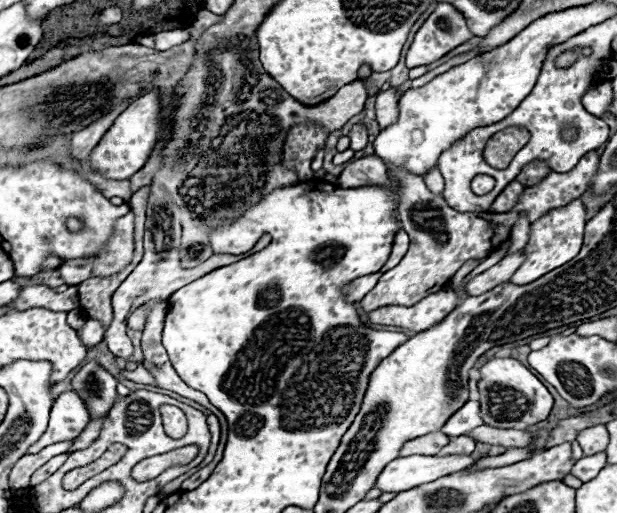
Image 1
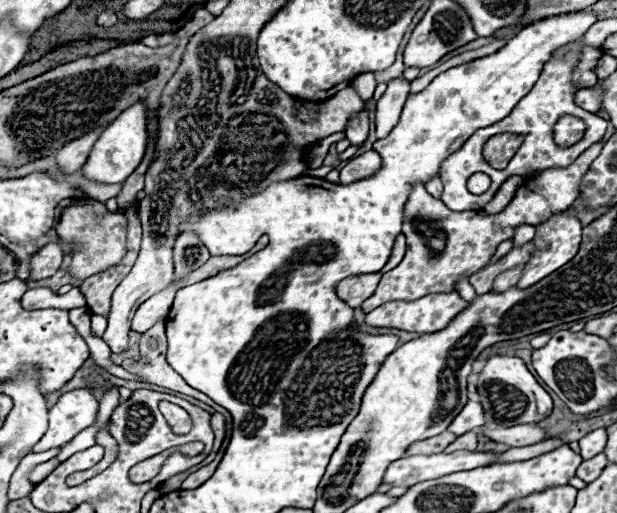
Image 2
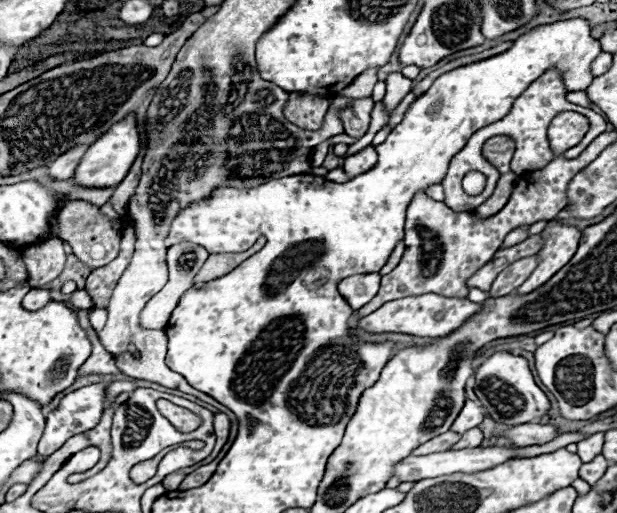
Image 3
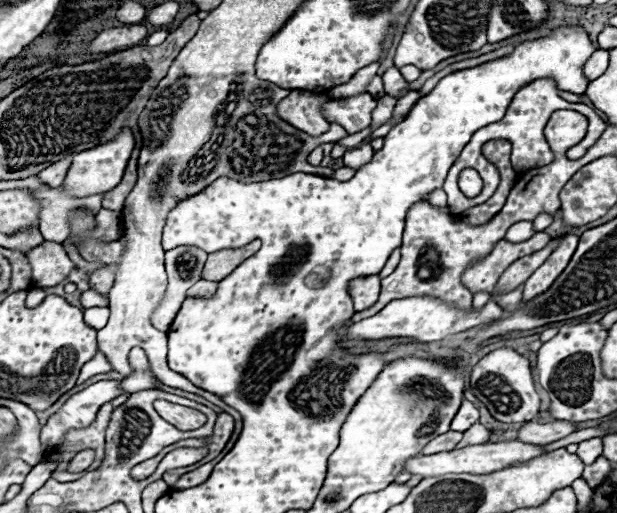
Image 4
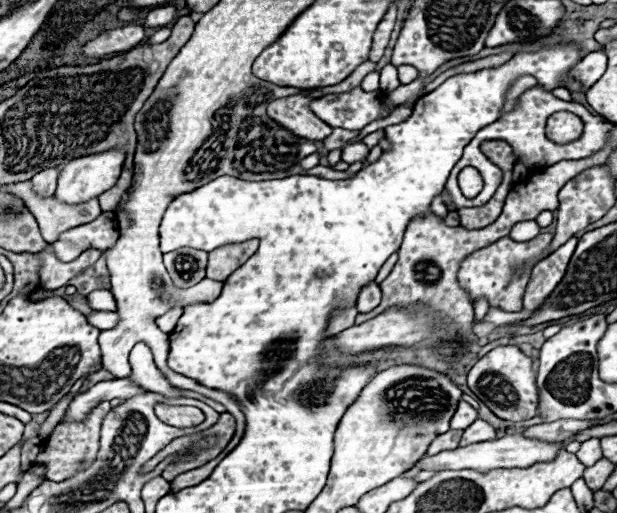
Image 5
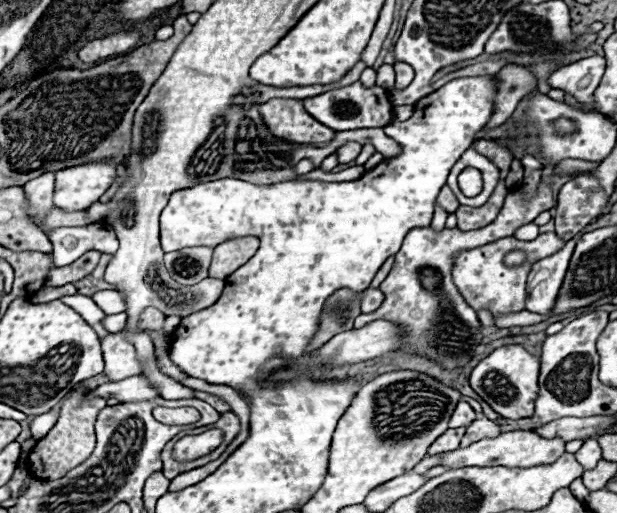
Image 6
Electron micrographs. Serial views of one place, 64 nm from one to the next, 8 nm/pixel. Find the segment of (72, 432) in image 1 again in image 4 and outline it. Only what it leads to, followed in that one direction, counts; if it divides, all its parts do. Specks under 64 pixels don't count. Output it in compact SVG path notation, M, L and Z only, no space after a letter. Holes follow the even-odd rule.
M102 380L70 396L66 404L56 414L52 414L46 426L42 428L42 434L40 434L42 452L44 454L52 452L54 446L62 440L66 430L88 426L104 402L110 402L122 394L126 392L120 388L120 380Z

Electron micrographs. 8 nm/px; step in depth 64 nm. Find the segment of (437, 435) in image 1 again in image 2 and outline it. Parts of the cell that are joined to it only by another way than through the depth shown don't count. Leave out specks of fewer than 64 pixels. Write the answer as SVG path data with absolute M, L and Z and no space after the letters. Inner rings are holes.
M442 432L442 434L438 434L438 436L432 436L432 438L428 438L428 440L422 440L422 442L412 444L412 446L408 448L406 456L408 456L408 454L416 454L416 452L424 452L424 454L444 452L444 448L446 448L448 444L452 444L452 440L456 440L456 436L454 436L452 432Z

